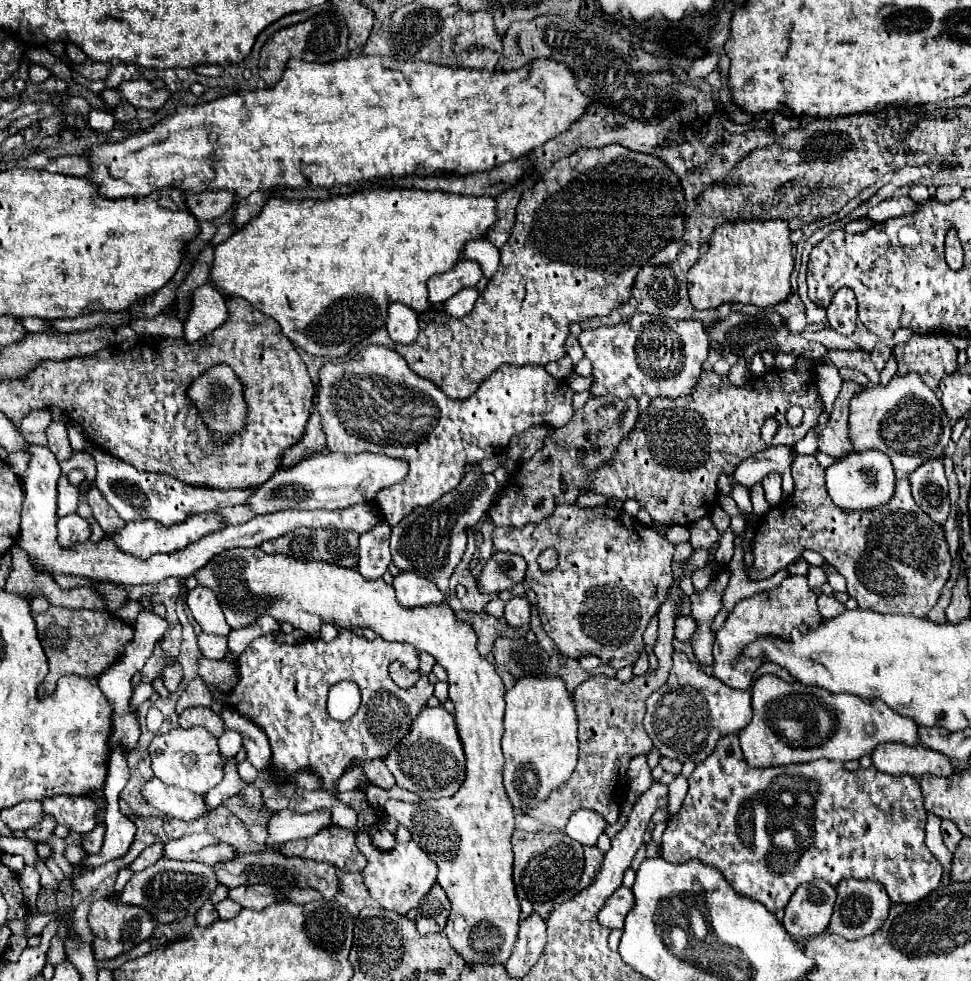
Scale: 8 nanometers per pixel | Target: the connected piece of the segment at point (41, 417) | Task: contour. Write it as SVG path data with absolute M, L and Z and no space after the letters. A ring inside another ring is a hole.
M33 410L29 412L23 420L21 420L21 432L29 434L29 432L45 432L47 426L51 424L51 414L49 410Z

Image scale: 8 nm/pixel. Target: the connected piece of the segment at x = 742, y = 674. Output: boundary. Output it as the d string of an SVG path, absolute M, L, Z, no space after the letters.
M789 576L777 588L769 592L759 592L735 604L731 614L727 616L725 624L719 628L715 642L713 642L713 676L719 678L723 684L731 688L749 688L751 674L757 670L755 662L743 662L741 650L751 640L761 636L779 636L789 638L793 628L807 630L819 624L821 616L817 610L817 596L807 584L807 576Z

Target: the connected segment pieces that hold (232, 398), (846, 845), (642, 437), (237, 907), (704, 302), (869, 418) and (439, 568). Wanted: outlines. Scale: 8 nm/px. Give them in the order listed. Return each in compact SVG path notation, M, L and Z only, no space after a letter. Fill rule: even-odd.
M227 364L211 366L203 376L199 376L199 380L191 382L191 386L187 388L187 396L191 404L195 404L203 424L211 428L211 434L215 434L215 438L227 438L243 432L247 422L247 400L243 396L241 380L235 378L235 372Z
M731 734L731 736L723 736L719 740L719 744L715 746L713 754L705 762L697 764L695 772L689 776L689 792L685 796L683 808L675 818L671 818L671 822L667 824L667 828L663 832L661 856L671 864L681 864L681 862L685 864L695 858L701 860L703 864L719 870L723 874L723 878L731 884L731 888L735 892L739 892L739 896L763 904L771 914L775 914L787 906L787 900L791 900L791 896L795 894L799 884L807 884L809 880L817 880L817 878L829 882L831 886L837 886L841 880L849 880L849 878L875 880L885 886L891 902L911 904L911 902L923 900L929 892L933 892L941 884L941 876L943 876L943 866L939 864L939 860L931 854L931 850L925 844L925 824L927 824L927 810L923 808L921 788L919 788L919 782L911 776L883 774L883 772L875 770L873 766L867 770L859 768L855 772L849 772L843 764L829 762L829 760L815 760L809 764L791 764L791 766L777 766L777 768L763 768L763 770L751 768L743 760L739 738L735 734Z
M803 358L789 370L771 370L765 376L751 378L745 386L733 386L725 376L703 370L691 394L675 400L651 400L639 414L635 428L621 440L617 454L597 470L591 490L607 498L637 500L657 524L695 524L695 520L711 514L707 508L713 508L719 496L719 476L723 472L731 476L747 456L763 450L759 428L765 418L773 416L781 424L773 446L795 446L809 428L817 426L817 386L811 374L805 378L805 370L813 372L813 366L815 362ZM795 404L803 408L805 416L801 426L791 428L785 420L785 412Z
M227 898L227 900L223 900L223 902L217 904L217 912L219 912L219 918L221 920L235 918L235 914L241 912L241 910L243 910L243 906L241 904L235 904L231 898Z
M727 220L719 224L709 238L707 254L701 256L687 274L687 290L693 308L709 310L725 302L743 302L765 308L785 302L791 292L791 248L793 244L785 220Z
M915 372L907 376L893 376L887 386L879 384L875 388L863 388L863 392L851 398L849 436L853 452L867 452L867 448L877 448L889 456L897 476L909 476L923 462L939 458L949 444L951 422L945 412L941 416L941 410L943 406L935 392L927 388Z
M471 472L467 474L459 486L445 496L441 496L435 504L425 508L415 508L415 512L407 514L397 526L391 528L391 554L393 564L401 572L415 572L423 578L433 580L449 600L449 578L455 566L461 562L465 546L467 546L467 528L477 524L487 508L493 504L499 484L493 474Z

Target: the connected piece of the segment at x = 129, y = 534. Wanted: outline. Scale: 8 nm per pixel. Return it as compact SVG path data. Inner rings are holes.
M207 512L207 514L199 514L199 516L191 516L187 518L183 524L175 524L175 528L163 528L163 524L155 524L155 520L141 520L141 522L127 522L121 530L117 530L115 534L109 534L111 540L115 540L115 546L121 552L127 552L135 558L151 558L153 554L167 554L167 552L177 552L187 548L187 544L195 544L195 540L201 540L203 536L211 534L211 532L219 532L227 528L225 520L221 514L215 512Z

